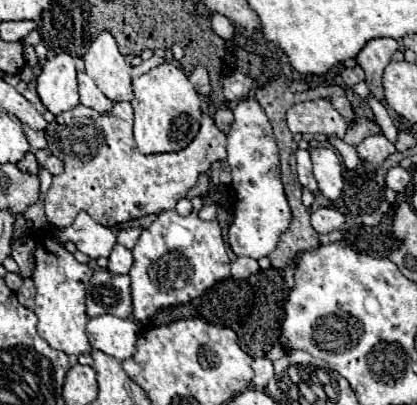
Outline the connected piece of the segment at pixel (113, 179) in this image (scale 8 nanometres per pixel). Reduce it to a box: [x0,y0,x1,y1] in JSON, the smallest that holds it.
[43,102,227,226]

